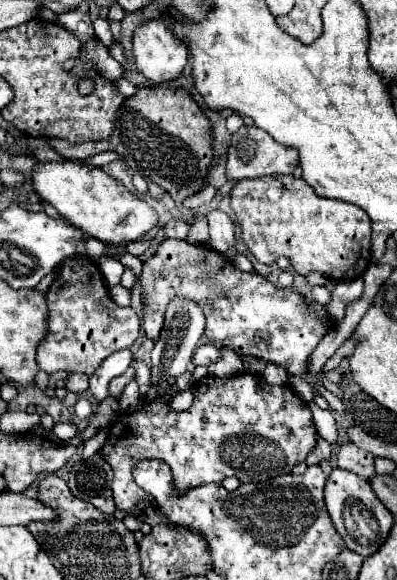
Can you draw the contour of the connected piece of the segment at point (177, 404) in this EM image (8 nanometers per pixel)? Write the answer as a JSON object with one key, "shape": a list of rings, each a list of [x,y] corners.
{"shape":[[[181,391],[171,399],[171,409],[173,411],[185,411],[191,405],[191,391]]]}

